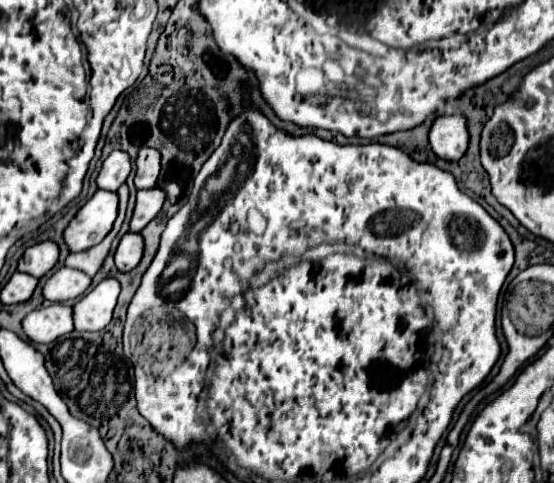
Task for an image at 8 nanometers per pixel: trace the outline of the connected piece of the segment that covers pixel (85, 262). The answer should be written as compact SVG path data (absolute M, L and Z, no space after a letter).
M118 214L118 220L116 220L114 228L108 232L108 236L100 244L96 244L96 246L92 246L92 248L88 248L88 250L84 250L80 254L68 256L66 258L66 266L82 270L82 272L88 272L88 276L94 276L100 270L100 266L102 266L102 262L104 262L104 258L106 258L106 254L110 250L110 244L112 244L114 236L120 230L120 224L122 224L122 216Z

